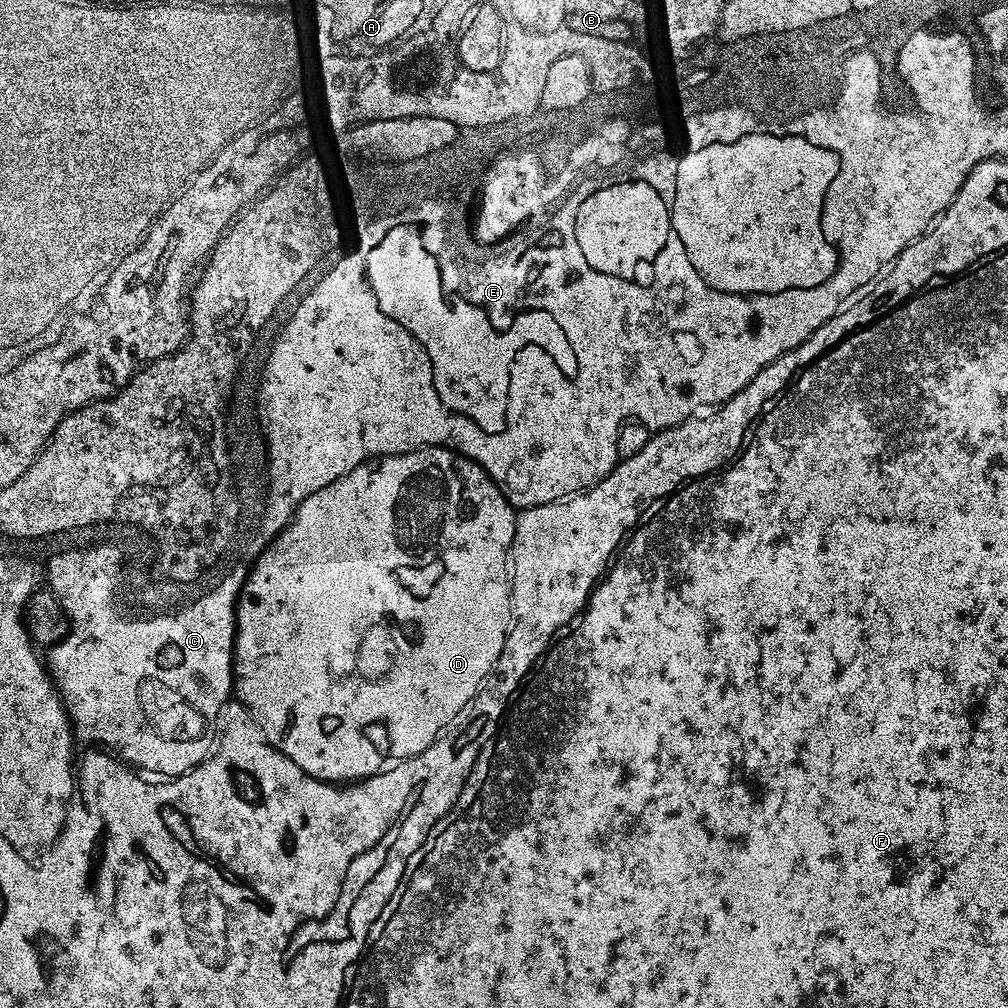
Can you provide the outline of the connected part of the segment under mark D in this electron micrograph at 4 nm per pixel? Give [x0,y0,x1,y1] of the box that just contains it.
[238,448,517,776]

